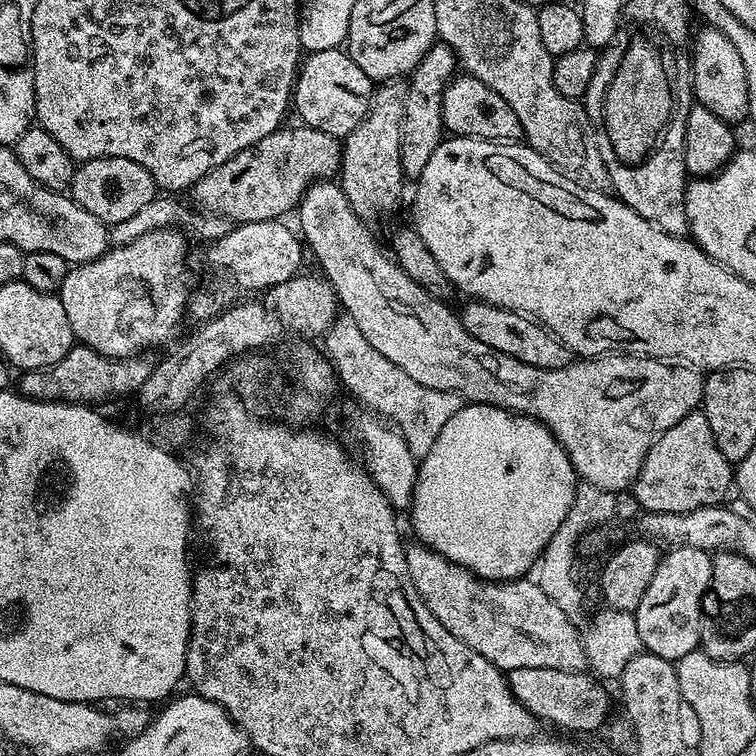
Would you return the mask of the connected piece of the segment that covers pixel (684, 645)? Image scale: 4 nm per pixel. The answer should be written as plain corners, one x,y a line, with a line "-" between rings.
693,548
665,551
634,613
641,645
658,658
673,662
697,651
702,644
700,611
704,608
704,595
709,595
711,587
712,556
709,553

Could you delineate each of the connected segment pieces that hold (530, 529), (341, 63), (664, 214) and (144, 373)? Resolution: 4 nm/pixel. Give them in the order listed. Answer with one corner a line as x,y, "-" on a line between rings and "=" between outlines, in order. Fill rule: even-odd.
465,403
442,426
442,434
434,440
434,446
430,448
430,454
426,454
416,469
416,486
412,495
410,513
412,512
412,528
416,531
415,539
425,548
433,548
438,554
442,554
450,562
470,570
482,580
495,582
509,582
519,580
529,575
528,571
537,567
538,561
544,554
544,547
554,538
554,530
566,522
566,514
570,514
570,506
574,506
574,494
578,477
566,450
554,438
554,434
544,424
531,420
529,416
518,416
515,412
508,412
505,408
495,408
489,404
=
340,48
309,52
303,57
299,73
296,77
294,89
294,112
301,116
303,123
314,130
322,130
322,134
330,134
337,138
349,136
366,118
372,107
374,95
374,81
362,70
358,70
356,63
348,57
347,51
=
687,59
680,60
676,64
676,72
684,76
674,88
674,107
672,119
664,129
653,153
643,164
624,164
618,160
612,160
612,192
624,203
634,210
646,222
650,222
656,228
661,228
666,234
683,237
688,232
688,219
686,218
686,202
684,195
690,183
690,177
686,170
686,118
690,114
694,97
692,94
692,77
689,75
690,64
=
74,346
68,352
68,357
54,366
21,371
18,376
18,391
28,400
104,406
100,404
107,400
116,400
119,396
130,395
131,392
132,395
139,393
146,378
150,378
153,367
153,361
148,361
148,358
116,360
112,356
103,356
93,348

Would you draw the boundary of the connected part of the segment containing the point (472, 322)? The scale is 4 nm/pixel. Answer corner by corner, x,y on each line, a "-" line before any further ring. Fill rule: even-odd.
472,300
465,306
464,312
459,313
464,329
478,342
486,342
494,350
502,354
510,354
510,358
518,358
518,362
538,366
546,370
558,370
571,364
574,356
568,347
557,340
543,324
527,317
522,312
511,312
493,304
485,304
482,300

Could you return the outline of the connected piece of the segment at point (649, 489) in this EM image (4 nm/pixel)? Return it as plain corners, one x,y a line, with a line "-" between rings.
703,410
691,412
682,418
682,422
678,422
674,426
670,426
670,430
666,430
666,434
659,436
654,442
654,446
650,446
650,454
646,454
646,462
642,462
642,470
638,474
636,483
632,485
631,495
636,495
636,500
641,504
644,512
661,512
662,514
678,514
685,512
694,512
699,508
714,508
725,503
724,500
728,496
728,491
734,488
734,468
733,465
722,454
722,450
718,450
718,442
714,442
714,430
710,430
710,422
706,418

